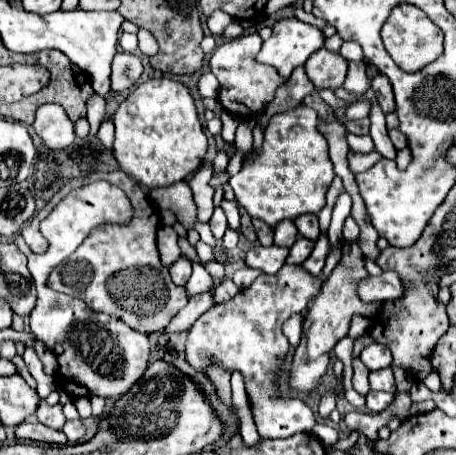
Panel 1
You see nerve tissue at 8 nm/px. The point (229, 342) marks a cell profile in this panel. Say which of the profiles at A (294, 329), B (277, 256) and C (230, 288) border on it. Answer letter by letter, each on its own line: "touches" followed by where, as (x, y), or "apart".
A: touches (283, 324)
B: touches (274, 273)
C: touches (229, 300)

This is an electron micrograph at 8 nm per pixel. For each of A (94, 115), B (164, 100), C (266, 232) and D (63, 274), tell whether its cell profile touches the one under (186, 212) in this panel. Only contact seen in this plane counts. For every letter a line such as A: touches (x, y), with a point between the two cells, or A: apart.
A: apart
B: touches (168, 185)
C: apart
D: touches (151, 201)

